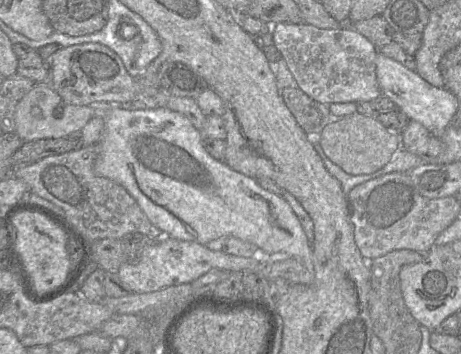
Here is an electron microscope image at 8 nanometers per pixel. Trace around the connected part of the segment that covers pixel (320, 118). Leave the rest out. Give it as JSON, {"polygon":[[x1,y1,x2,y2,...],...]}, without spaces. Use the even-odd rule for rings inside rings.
{"polygon":[[297,86,282,89,281,96,299,126,307,134,320,134,333,119,328,105,315,101]]}

